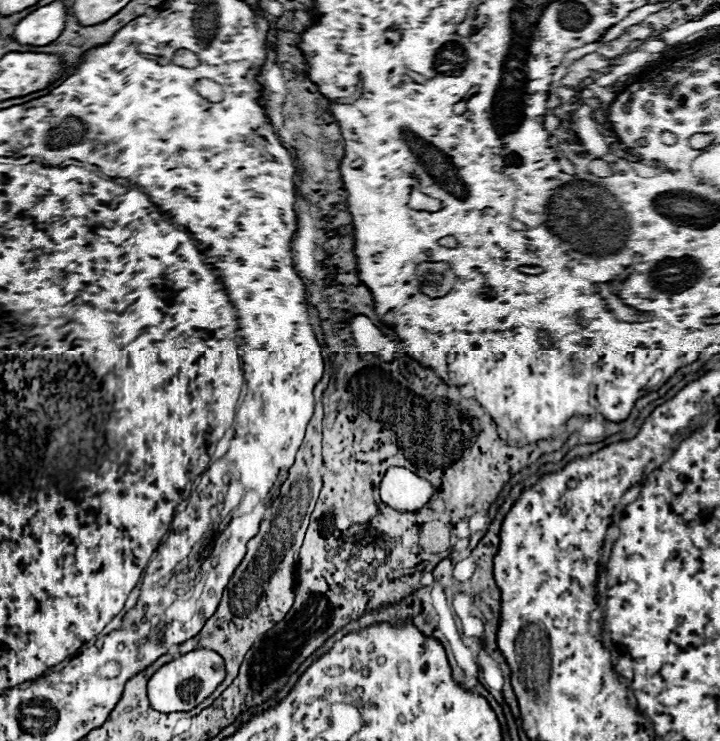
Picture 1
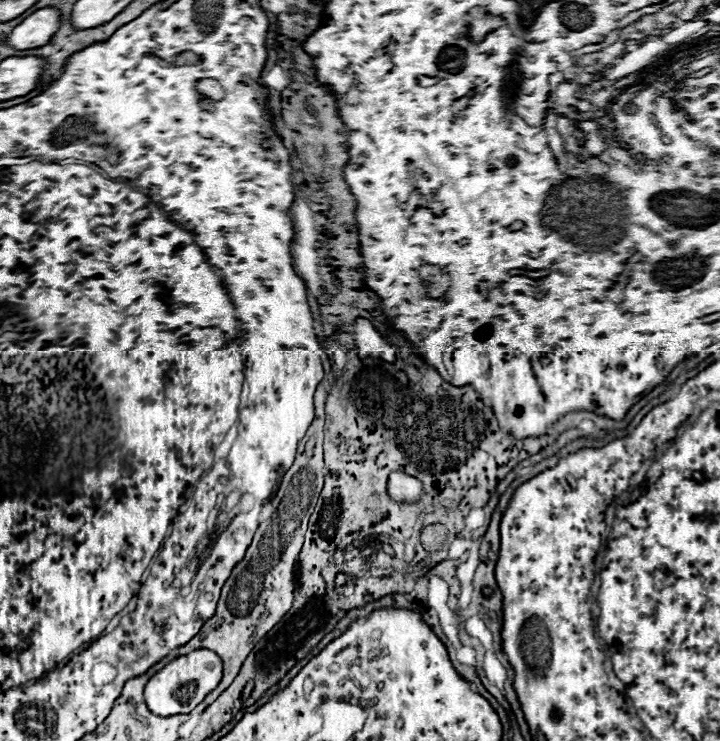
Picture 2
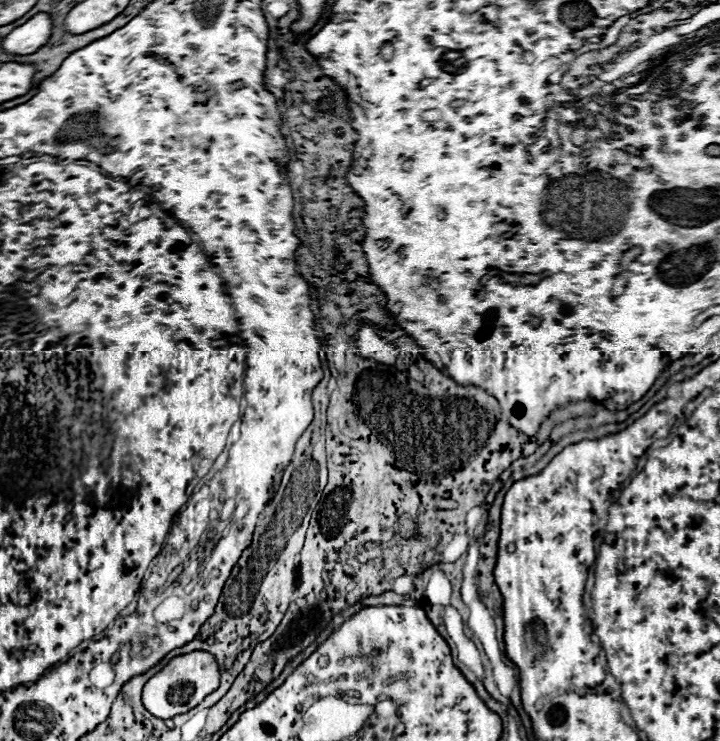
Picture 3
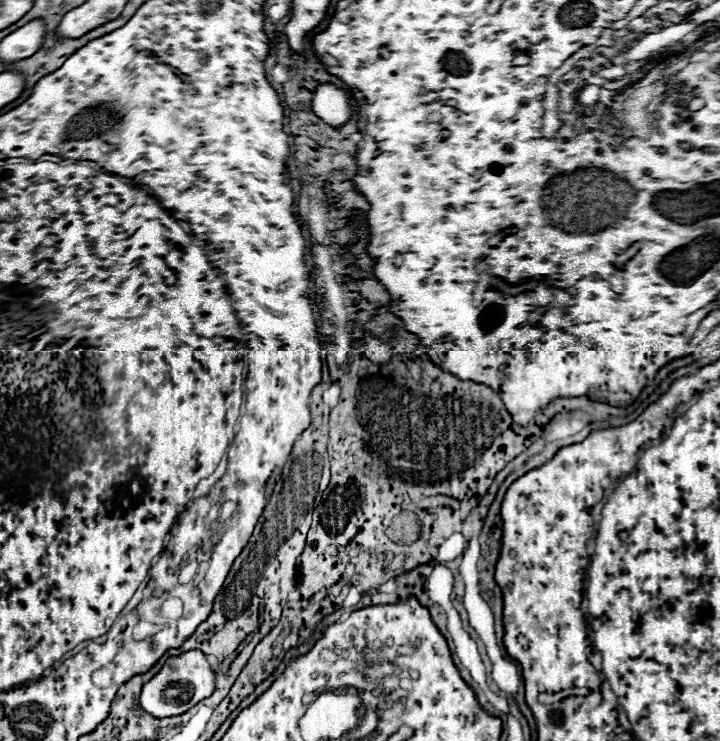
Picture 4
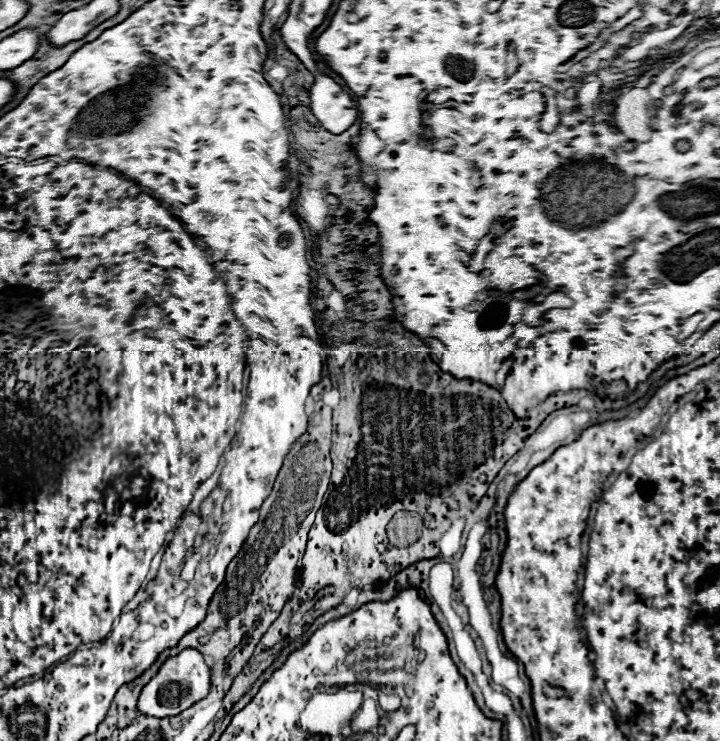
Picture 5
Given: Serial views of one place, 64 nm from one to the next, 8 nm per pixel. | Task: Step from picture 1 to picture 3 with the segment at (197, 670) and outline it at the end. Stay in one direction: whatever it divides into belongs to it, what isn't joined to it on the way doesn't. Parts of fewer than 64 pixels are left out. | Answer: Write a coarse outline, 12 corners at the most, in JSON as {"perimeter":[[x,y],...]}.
{"perimeter":[[210,652],[172,658],[142,702],[156,718],[192,710],[220,684]]}

